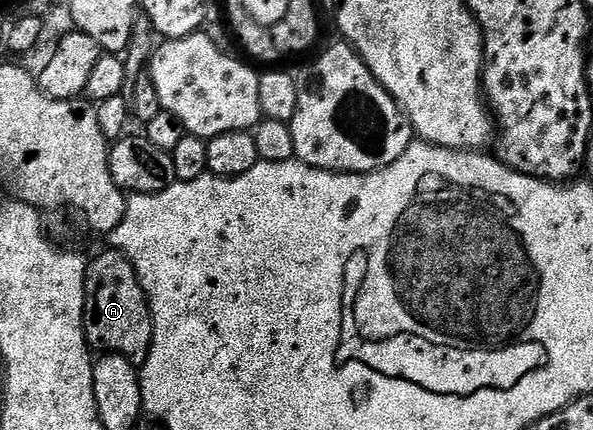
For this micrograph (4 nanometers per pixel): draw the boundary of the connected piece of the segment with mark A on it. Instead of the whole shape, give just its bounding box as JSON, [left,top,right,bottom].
[86,248,154,364]

